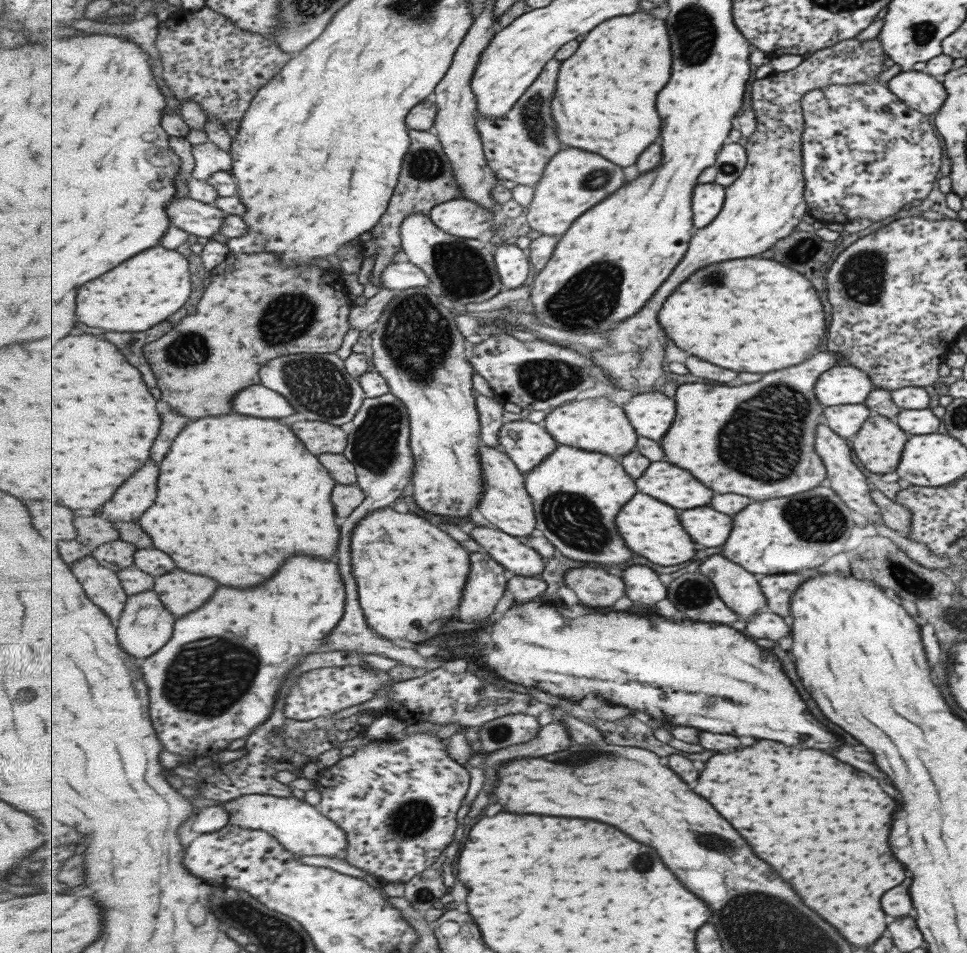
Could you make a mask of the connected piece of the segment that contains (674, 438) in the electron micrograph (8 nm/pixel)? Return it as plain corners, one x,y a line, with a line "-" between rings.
821,352
803,362
801,366
793,366
789,370
765,374
759,382
743,384
743,386
709,386
709,384
684,384
677,388
677,418
663,440
663,450
667,453
665,460
685,466
687,470
697,474
701,482
705,482
715,492
737,492
745,494
755,501
764,501
779,497
790,497
823,484
825,468
823,461
813,449
816,438
816,427
822,422
824,407
817,401
813,392
817,378
825,370
842,364
843,356
835,352

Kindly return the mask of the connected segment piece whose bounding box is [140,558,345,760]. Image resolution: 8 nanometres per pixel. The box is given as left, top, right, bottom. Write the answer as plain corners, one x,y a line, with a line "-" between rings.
293,558
293,562
289,562
289,566
285,566
285,570
281,570
281,574
277,574
277,578
273,578
273,582
259,586
257,590
235,590
235,588
221,586
217,590
217,594
213,596
213,602
209,602
209,606
203,606
201,610
196,610
195,613
186,615
183,619
177,619
172,640
159,652
145,659
140,666
150,691
148,693
151,698
149,712
151,712
153,726
157,730
164,748
173,754
188,756
193,760
206,755
214,757
219,750
225,750
231,742
241,740
241,738
246,739
250,734
253,734
275,712
277,696
282,692
283,684
287,682
291,670
297,668
303,660
306,660
307,656
326,651
325,638
328,638
329,634
332,634
333,630
340,626
344,615
345,584
343,584
343,578
341,578
335,562
321,562
315,558

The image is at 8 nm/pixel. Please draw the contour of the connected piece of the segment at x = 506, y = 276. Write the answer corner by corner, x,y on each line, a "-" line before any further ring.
502,244
496,252
496,265
502,284
507,288
519,288
531,276
531,264
525,250
513,244

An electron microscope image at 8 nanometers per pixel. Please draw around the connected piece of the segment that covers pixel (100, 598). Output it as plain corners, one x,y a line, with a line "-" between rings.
94,555
86,556
79,563
71,565
71,568
88,597
97,603
114,623
119,622
129,595
125,592
117,572
103,567

